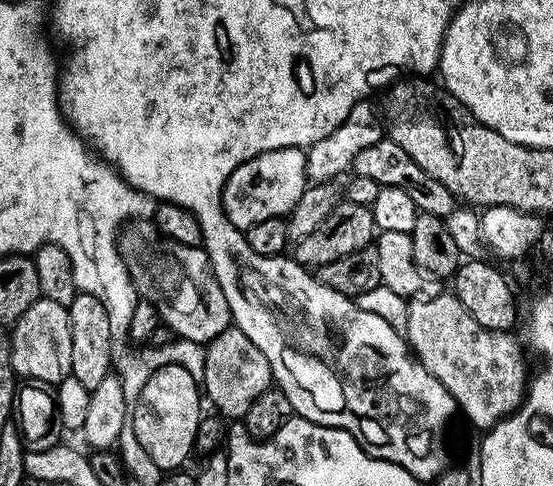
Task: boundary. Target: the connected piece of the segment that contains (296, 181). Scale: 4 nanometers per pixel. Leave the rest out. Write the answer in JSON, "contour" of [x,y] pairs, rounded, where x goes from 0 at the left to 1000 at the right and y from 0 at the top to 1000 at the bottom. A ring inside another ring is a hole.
{"contour":[[[506,305],[468,317],[439,333],[439,342],[427,346],[407,377],[407,389],[400,401],[400,420],[407,426],[410,449],[418,449],[421,463],[441,473],[468,457],[483,457],[483,449],[521,447],[523,434],[530,430],[533,416],[541,416],[541,407],[552,397],[555,385],[552,317],[553,307],[548,305]]]}

